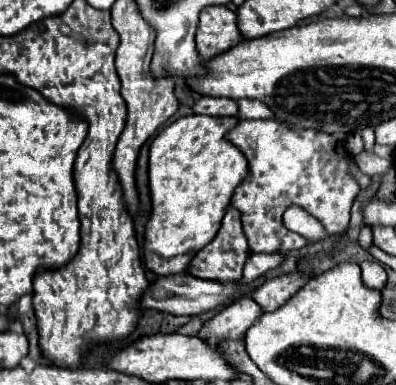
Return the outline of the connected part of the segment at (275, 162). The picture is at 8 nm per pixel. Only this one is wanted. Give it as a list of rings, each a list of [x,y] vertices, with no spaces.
[[[270,119],[244,121],[226,133],[226,141],[242,151],[248,161],[248,177],[232,195],[232,205],[242,213],[244,233],[254,253],[288,253],[302,249],[308,241],[282,225],[282,213],[290,205],[300,205],[316,217],[330,235],[346,233],[350,209],[358,195],[358,183],[348,173],[348,153],[344,145],[324,131],[288,129]]]

